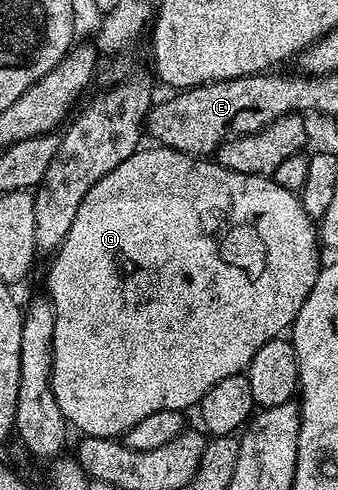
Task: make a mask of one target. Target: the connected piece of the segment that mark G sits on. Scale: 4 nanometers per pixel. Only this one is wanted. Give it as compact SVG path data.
M151 146L138 149L133 155L126 157L126 161L122 161L122 165L118 165L118 169L110 169L110 173L106 173L106 177L102 177L98 181L98 185L94 185L94 189L90 189L90 193L86 193L82 205L78 205L78 214L74 217L74 225L70 225L70 233L66 233L66 241L62 241L62 245L51 256L50 262L52 264L48 267L48 292L46 295L51 302L52 310L55 312L54 339L52 341L52 388L54 389L54 397L58 401L58 409L62 409L64 418L75 430L77 427L81 431L79 434L84 437L114 439L124 436L130 428L138 425L138 421L150 417L150 413L158 413L159 411L187 412L188 407L195 408L199 404L200 398L206 393L206 389L210 389L210 385L218 385L218 381L224 380L225 377L234 377L247 372L254 353L258 353L258 349L262 349L262 345L266 345L266 341L281 338L291 328L293 321L298 317L298 309L302 309L302 301L306 301L306 297L310 297L310 289L314 289L314 281L322 266L322 260L320 260L322 244L318 238L317 224L308 216L306 209L301 205L297 192L282 189L282 185L278 185L267 175L238 173L234 169L226 169L220 163L209 161L204 157L186 155L183 151L175 151L169 147Z

